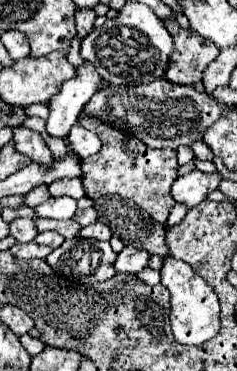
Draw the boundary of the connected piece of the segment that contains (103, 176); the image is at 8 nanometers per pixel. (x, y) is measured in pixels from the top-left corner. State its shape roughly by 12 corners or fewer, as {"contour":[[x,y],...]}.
{"contour":[[84,110],[102,140],[82,160],[86,196],[130,198],[166,224],[176,150],[152,150]]}

